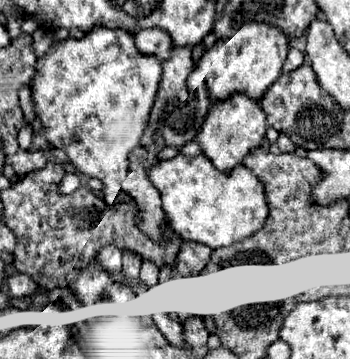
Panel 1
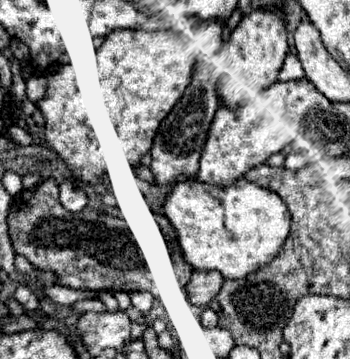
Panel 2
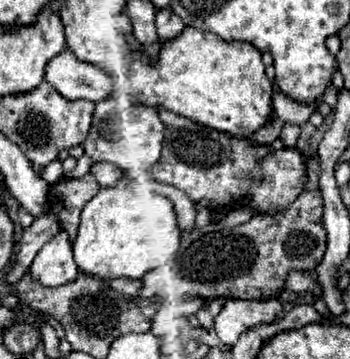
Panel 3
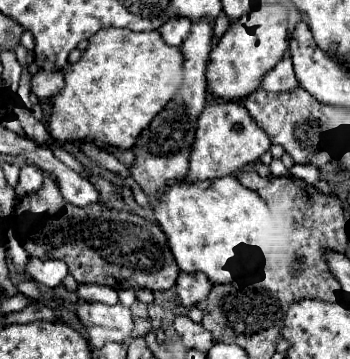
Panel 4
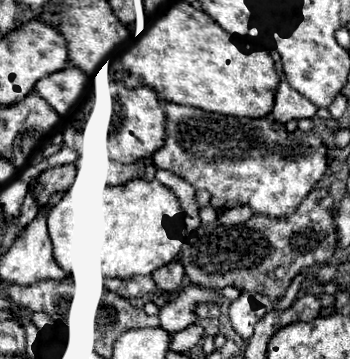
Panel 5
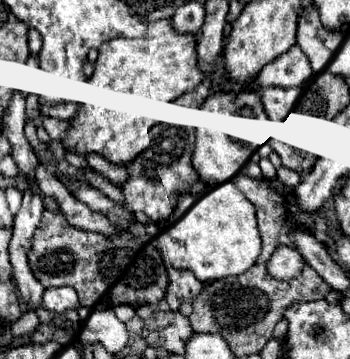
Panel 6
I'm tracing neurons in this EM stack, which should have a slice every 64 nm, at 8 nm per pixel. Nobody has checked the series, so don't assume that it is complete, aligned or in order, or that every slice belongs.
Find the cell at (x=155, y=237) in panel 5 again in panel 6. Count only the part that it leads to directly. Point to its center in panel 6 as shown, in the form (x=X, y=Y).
(x=207, y=227)

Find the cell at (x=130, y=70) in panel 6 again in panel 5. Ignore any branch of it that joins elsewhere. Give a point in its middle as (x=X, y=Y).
(x=185, y=58)

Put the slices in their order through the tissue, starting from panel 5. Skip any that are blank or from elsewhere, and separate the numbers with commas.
5, 3, 6, 4, 2, 1

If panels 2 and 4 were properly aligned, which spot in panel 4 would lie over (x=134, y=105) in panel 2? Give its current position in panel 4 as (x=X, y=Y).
(x=123, y=105)

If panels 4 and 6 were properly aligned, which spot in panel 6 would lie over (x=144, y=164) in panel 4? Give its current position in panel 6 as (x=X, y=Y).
(x=149, y=187)

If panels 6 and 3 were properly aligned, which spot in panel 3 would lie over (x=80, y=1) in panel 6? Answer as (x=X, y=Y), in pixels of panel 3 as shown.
(x=279, y=2)

